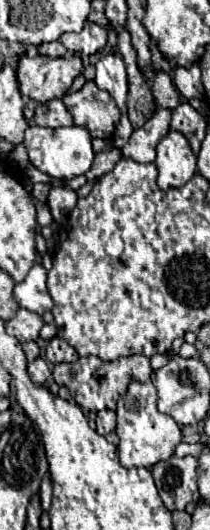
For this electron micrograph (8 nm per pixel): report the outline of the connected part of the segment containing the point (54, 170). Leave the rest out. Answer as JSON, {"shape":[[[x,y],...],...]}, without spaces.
{"shape":[[[30,125],[26,129],[26,139],[24,145],[28,149],[28,157],[30,163],[56,179],[74,179],[78,175],[84,175],[92,163],[94,163],[94,151],[92,151],[92,137],[88,133],[88,129],[84,127],[58,127],[58,129],[48,129],[48,127],[38,127],[38,125]]]}

